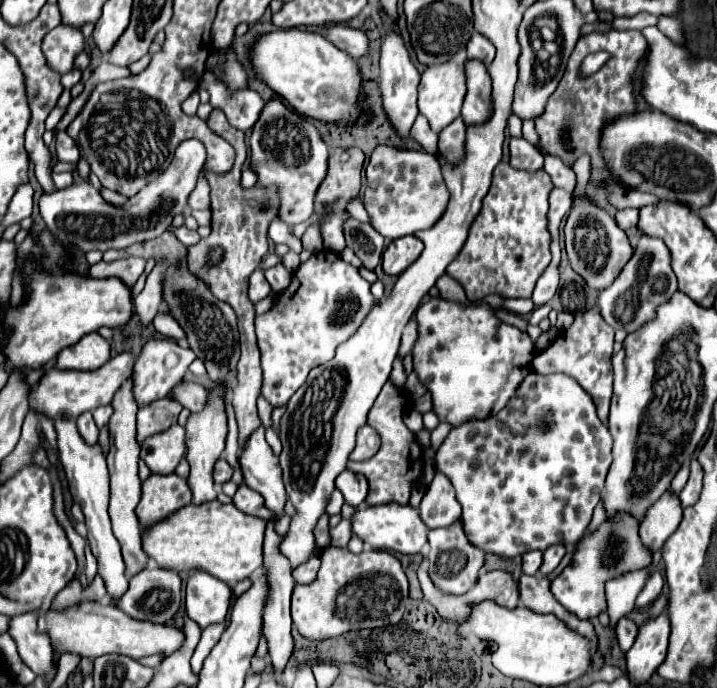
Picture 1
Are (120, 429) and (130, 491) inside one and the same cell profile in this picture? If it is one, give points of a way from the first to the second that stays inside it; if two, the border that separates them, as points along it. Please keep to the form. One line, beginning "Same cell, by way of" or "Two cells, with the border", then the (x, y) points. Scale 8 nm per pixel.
Same cell, by way of (122, 454)

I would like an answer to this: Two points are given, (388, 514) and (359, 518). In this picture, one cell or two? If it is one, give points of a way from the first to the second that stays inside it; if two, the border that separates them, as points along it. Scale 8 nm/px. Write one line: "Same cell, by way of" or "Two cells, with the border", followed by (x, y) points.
Same cell, by way of (373, 519)

